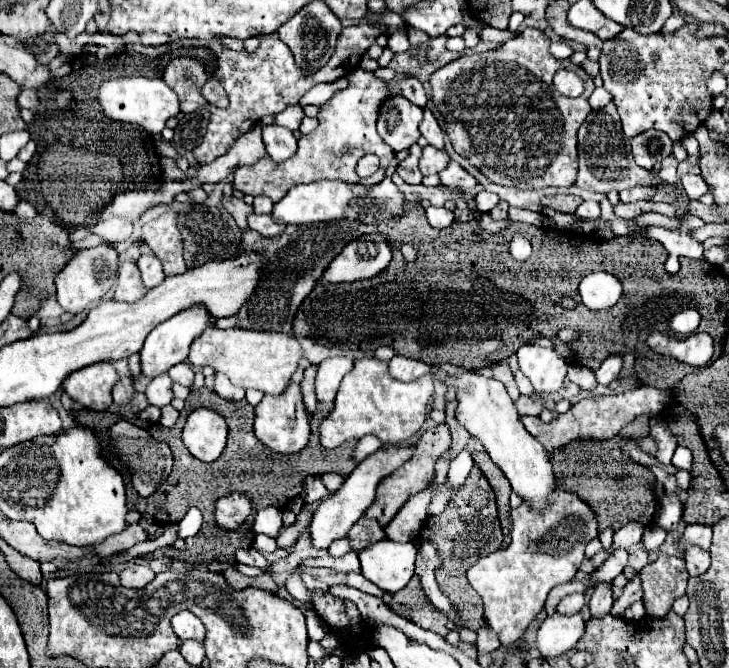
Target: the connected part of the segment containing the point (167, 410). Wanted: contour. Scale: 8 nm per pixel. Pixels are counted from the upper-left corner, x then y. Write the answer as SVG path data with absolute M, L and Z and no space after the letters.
M171 404L165 406L165 408L161 408L161 412L163 412L163 416L161 416L159 424L165 426L165 428L171 428L171 426L177 422L177 418L179 418L179 412L177 412Z

